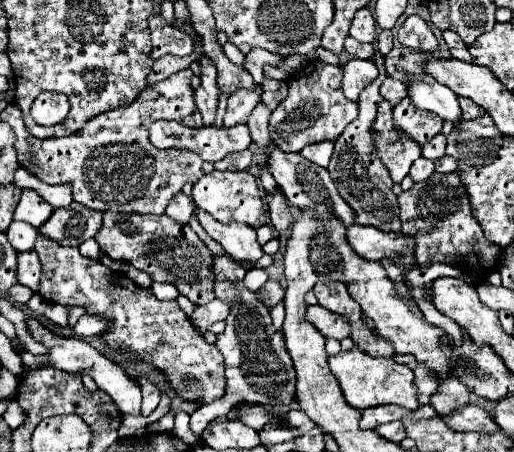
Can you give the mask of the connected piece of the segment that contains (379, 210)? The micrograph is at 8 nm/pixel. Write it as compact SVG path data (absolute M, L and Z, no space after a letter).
M376 54L374 64L380 70L378 80L374 80L362 94L360 94L360 114L358 118L340 134L340 138L336 140L336 148L328 166L328 172L340 192L340 196L350 204L350 208L356 214L356 224L362 226L376 226L380 230L400 230L400 218L398 218L398 200L396 194L392 192L392 178L388 176L388 170L384 168L384 164L378 160L376 152L374 152L374 144L372 144L372 120L376 118L376 108L382 100L382 96L378 94L380 84L386 80L386 72L384 72L384 56Z

